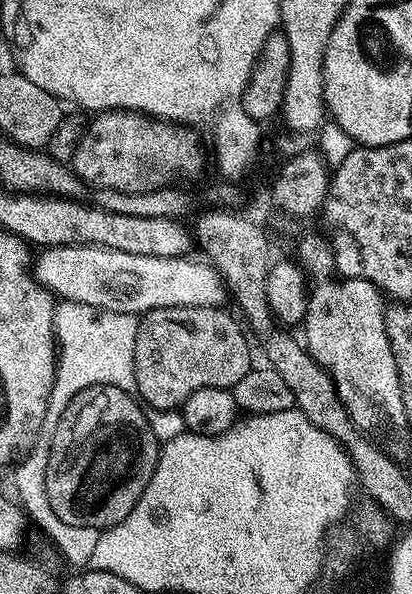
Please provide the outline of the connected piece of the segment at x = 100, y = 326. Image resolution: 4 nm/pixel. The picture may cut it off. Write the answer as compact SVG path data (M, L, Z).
M61 300L56 306L55 306L55 315L54 315L54 329L55 329L55 338L56 343L58 346L58 360L57 360L57 367L56 367L56 379L59 384L55 386L55 389L53 392L50 393L50 396L54 399L52 401L52 405L46 405L50 408L50 413L46 413L47 415L50 415L52 419L58 415L58 413L64 413L64 411L67 409L68 403L74 398L80 390L86 390L90 386L100 386L100 385L106 385L106 386L119 386L121 390L124 390L124 392L129 394L135 394L137 392L137 389L135 387L135 341L136 341L136 335L138 334L138 322L139 322L139 316L137 314L133 313L118 313L118 312L108 312L107 309L100 309L100 308L94 308L90 304L82 304L82 303L76 303L75 301L63 301Z

